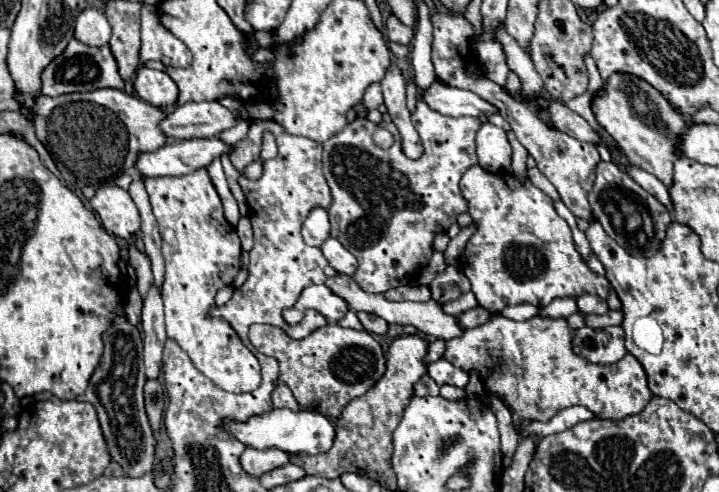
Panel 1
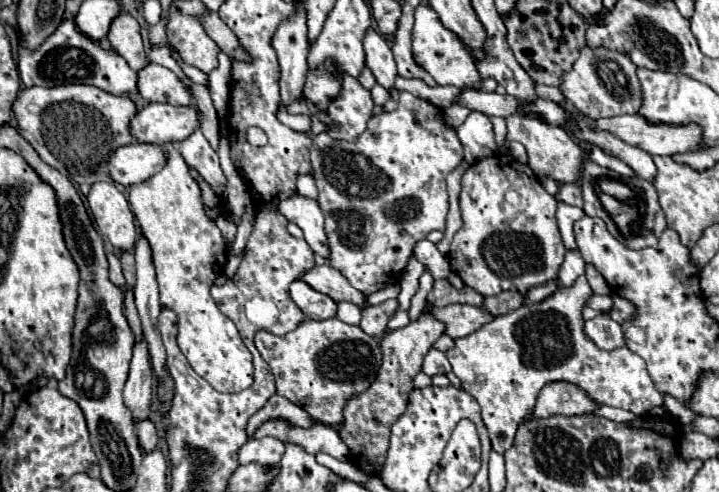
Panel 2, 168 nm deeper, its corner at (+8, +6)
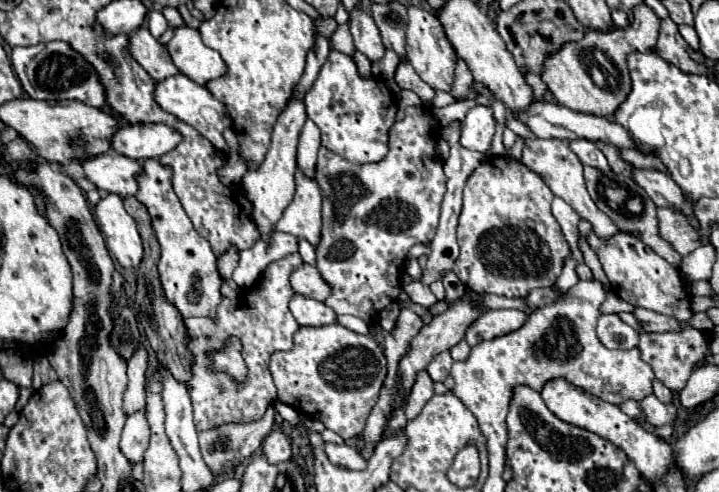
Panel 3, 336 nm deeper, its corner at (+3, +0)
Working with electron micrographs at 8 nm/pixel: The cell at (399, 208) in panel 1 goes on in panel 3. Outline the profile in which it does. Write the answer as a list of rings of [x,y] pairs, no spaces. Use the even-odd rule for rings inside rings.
[[[406,108],[404,110],[404,118],[398,120],[392,128],[390,128],[390,152],[382,162],[376,164],[352,164],[348,160],[344,160],[342,156],[330,152],[328,148],[320,148],[318,150],[318,164],[316,164],[316,180],[322,188],[322,238],[316,246],[316,268],[320,272],[320,276],[332,286],[332,294],[324,300],[326,306],[330,306],[336,314],[352,314],[362,318],[366,324],[376,324],[378,322],[378,314],[392,302],[396,302],[398,294],[400,294],[400,276],[406,270],[406,254],[414,244],[420,242],[430,242],[434,238],[436,226],[438,226],[438,216],[440,216],[440,204],[446,192],[446,176],[442,172],[442,160],[436,156],[434,146],[436,146],[436,136],[438,136],[438,122],[430,116],[428,108]]]

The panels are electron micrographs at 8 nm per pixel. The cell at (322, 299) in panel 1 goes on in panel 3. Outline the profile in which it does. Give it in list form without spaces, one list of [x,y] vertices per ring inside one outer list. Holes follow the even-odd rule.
[[[294,294],[290,300],[290,312],[300,326],[326,326],[336,322],[336,312],[324,302]]]

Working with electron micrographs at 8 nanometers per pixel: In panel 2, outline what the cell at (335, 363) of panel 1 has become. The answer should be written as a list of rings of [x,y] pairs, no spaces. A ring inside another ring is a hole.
[[[339,318],[303,320],[297,330],[285,336],[259,330],[255,334],[255,346],[275,376],[277,394],[295,402],[313,420],[325,422],[327,426],[339,426],[343,422],[341,412],[345,402],[367,390],[381,366],[377,340],[359,326],[345,324]]]

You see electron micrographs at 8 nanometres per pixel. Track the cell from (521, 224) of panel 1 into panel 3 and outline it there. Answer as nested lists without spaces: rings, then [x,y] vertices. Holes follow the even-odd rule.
[[[508,156],[488,158],[464,186],[464,206],[458,220],[460,256],[454,274],[476,292],[526,296],[532,288],[552,286],[562,272],[570,246],[550,212],[554,194],[536,172]]]

